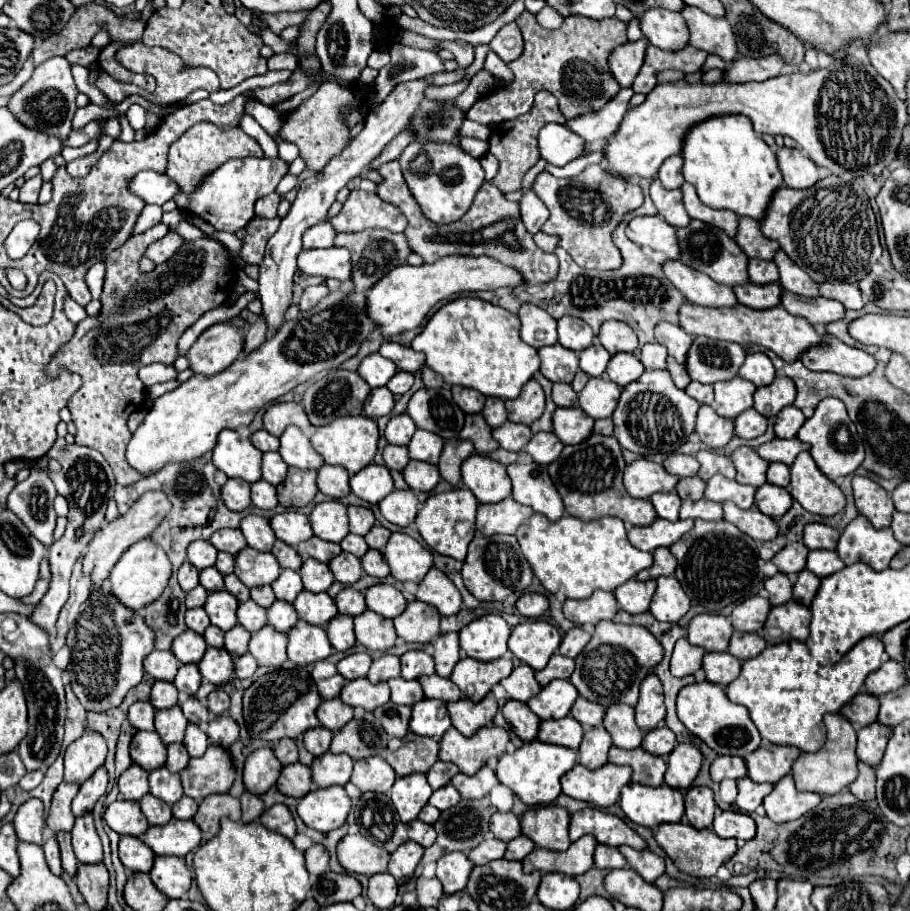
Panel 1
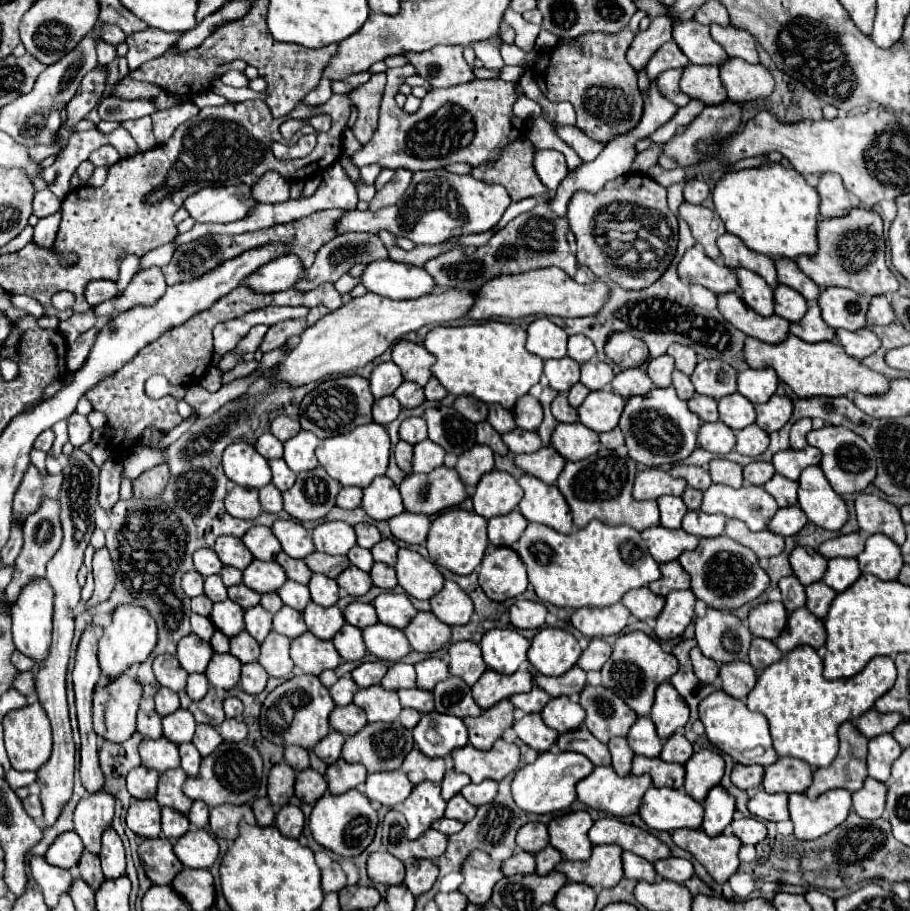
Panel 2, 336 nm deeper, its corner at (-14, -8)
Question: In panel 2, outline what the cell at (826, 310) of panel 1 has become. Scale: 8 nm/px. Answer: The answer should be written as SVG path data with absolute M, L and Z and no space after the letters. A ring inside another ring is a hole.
M862 327L860 331L836 329L836 341L844 347L848 355L856 359L864 359L880 347L880 339L868 327Z

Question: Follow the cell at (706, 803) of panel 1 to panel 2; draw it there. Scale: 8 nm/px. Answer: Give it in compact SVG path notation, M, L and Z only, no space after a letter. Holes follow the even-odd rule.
M716 785L710 789L702 805L706 811L702 829L710 837L724 833L724 829L730 825L732 815L734 815L734 797L722 785Z

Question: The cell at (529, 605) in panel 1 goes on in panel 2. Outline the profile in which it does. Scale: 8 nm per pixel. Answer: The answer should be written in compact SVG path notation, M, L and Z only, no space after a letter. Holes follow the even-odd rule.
M516 601L510 607L510 623L518 629L540 629L546 623L546 607L536 601Z

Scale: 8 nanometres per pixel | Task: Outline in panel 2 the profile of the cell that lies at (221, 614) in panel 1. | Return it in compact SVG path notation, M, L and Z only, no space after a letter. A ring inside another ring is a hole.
M232 599L214 603L214 609L210 613L210 621L226 637L234 637L240 631L244 631L244 609L236 601L232 601Z

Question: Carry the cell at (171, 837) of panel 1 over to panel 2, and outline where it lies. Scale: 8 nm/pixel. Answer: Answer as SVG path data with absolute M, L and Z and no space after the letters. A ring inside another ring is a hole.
M204 829L188 831L174 841L174 853L184 867L208 869L218 859L218 843Z

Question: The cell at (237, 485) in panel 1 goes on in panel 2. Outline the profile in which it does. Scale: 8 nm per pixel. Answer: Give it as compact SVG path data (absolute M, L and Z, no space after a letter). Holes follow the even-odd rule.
M236 485L226 495L226 511L238 519L256 519L262 513L262 507L258 501L258 491Z

